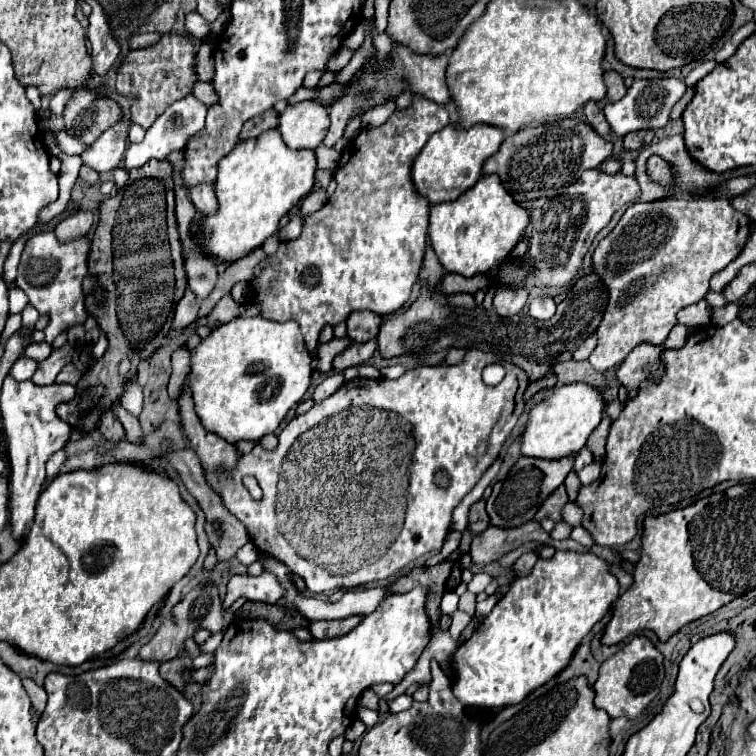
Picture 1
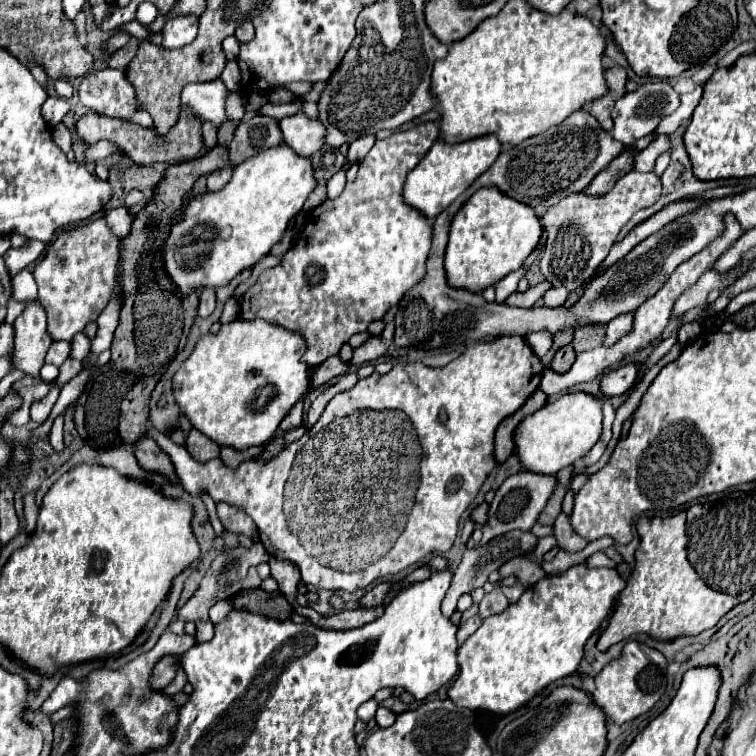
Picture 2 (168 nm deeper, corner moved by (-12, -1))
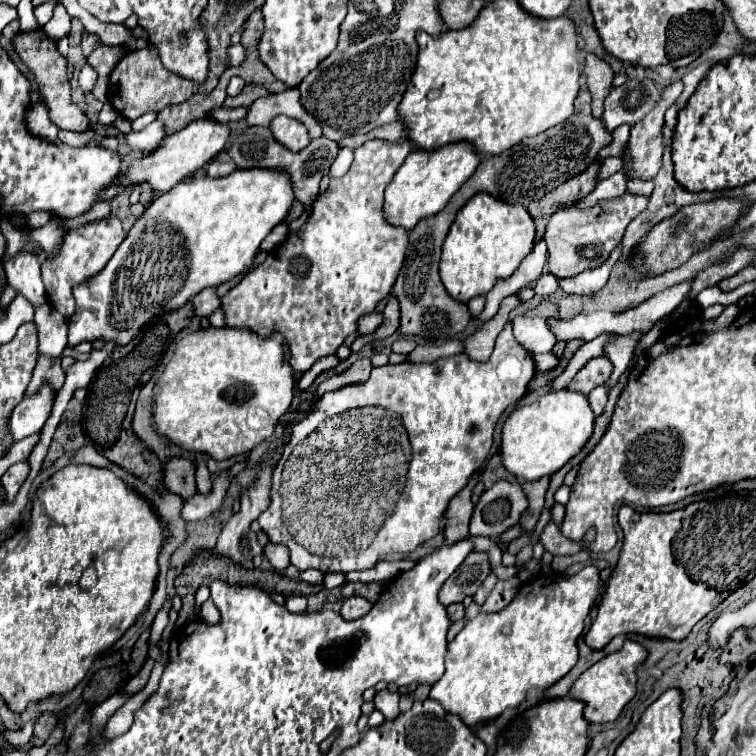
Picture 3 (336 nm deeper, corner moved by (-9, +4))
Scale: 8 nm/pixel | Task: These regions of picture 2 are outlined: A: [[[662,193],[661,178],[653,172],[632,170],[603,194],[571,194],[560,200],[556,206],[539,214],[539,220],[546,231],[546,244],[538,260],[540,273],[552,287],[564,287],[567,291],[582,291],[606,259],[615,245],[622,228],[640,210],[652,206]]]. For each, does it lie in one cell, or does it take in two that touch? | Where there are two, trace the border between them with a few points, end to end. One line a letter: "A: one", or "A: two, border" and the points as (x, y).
A: one

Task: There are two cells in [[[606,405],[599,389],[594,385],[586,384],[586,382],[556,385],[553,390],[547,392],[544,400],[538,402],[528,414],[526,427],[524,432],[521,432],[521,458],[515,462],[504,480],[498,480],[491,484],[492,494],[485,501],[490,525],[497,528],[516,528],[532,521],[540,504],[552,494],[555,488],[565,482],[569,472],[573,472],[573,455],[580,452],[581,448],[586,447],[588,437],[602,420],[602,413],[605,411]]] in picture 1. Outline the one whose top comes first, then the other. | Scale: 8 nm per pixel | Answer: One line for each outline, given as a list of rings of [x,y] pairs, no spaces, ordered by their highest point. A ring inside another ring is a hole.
[[[581,381],[556,385],[528,414],[526,427],[521,432],[521,456],[543,460],[573,457],[581,448],[586,447],[588,437],[602,420],[606,405],[601,392],[594,385]]]
[[[521,456],[509,470],[504,480],[493,482],[492,494],[485,501],[490,525],[497,528],[516,528],[531,522],[540,504],[552,494],[555,488],[565,482],[568,473],[573,472],[573,457],[560,460],[543,460]]]

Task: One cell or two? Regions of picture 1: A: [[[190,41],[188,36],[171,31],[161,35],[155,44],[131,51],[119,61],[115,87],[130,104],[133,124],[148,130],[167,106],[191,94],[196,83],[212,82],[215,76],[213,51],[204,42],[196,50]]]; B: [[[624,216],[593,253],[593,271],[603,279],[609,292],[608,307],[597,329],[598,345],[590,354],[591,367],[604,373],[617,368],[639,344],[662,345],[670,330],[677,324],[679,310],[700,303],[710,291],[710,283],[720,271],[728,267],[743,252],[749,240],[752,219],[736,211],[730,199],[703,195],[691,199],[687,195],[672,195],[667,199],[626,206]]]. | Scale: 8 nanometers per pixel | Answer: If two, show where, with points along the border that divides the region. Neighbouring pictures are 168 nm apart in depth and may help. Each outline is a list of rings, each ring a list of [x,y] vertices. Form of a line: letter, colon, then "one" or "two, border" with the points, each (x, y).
A: two, border (197, 50), (195, 71), (199, 80)
B: one

